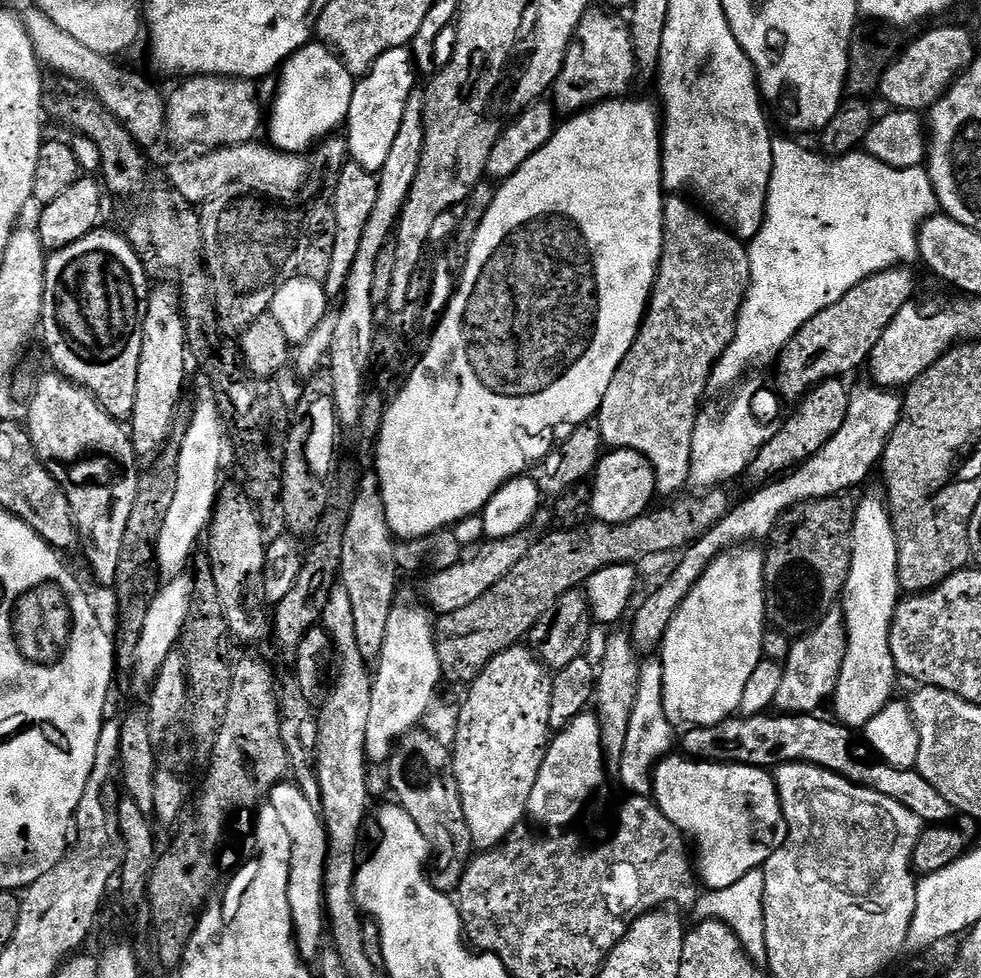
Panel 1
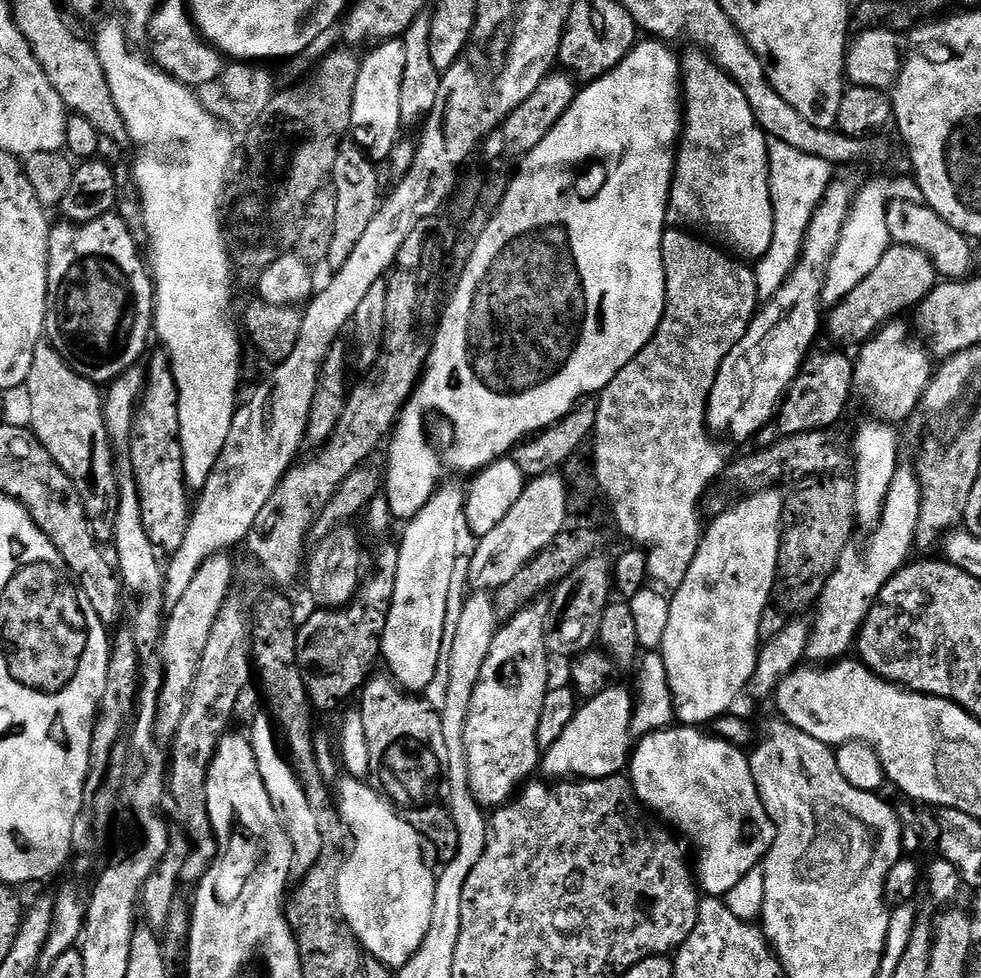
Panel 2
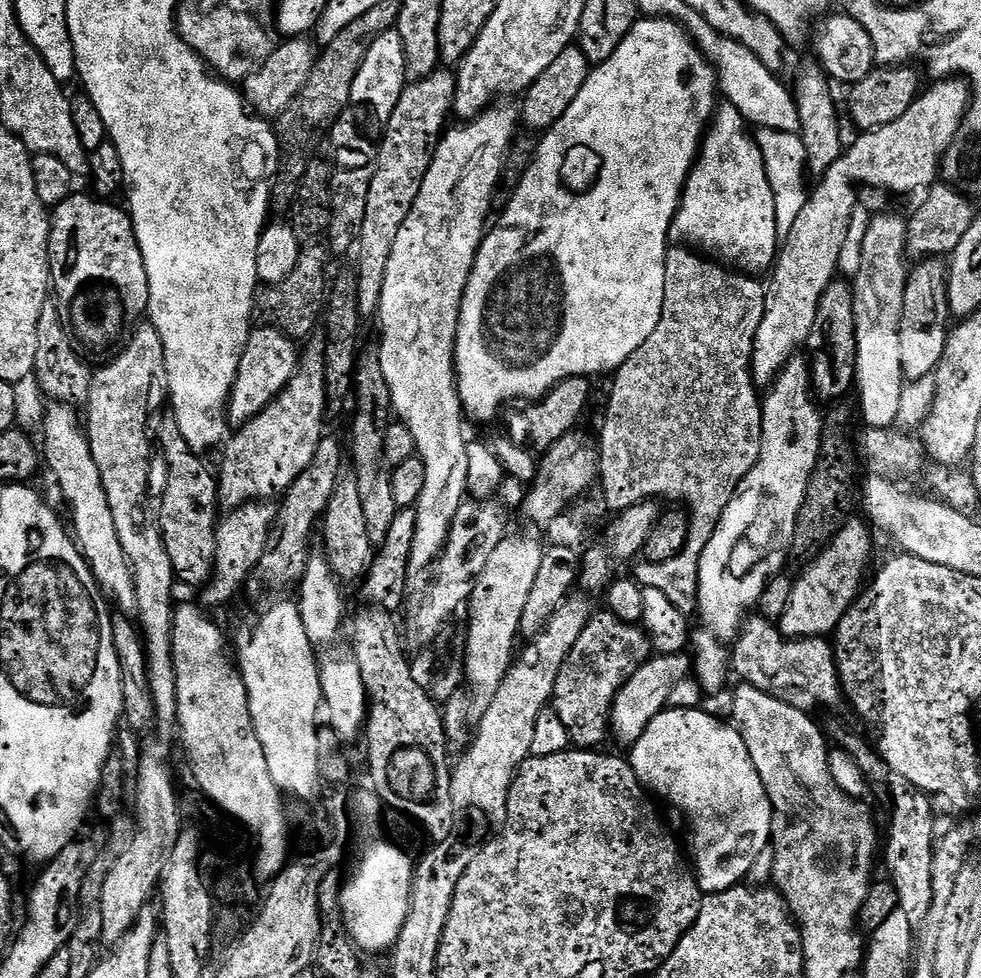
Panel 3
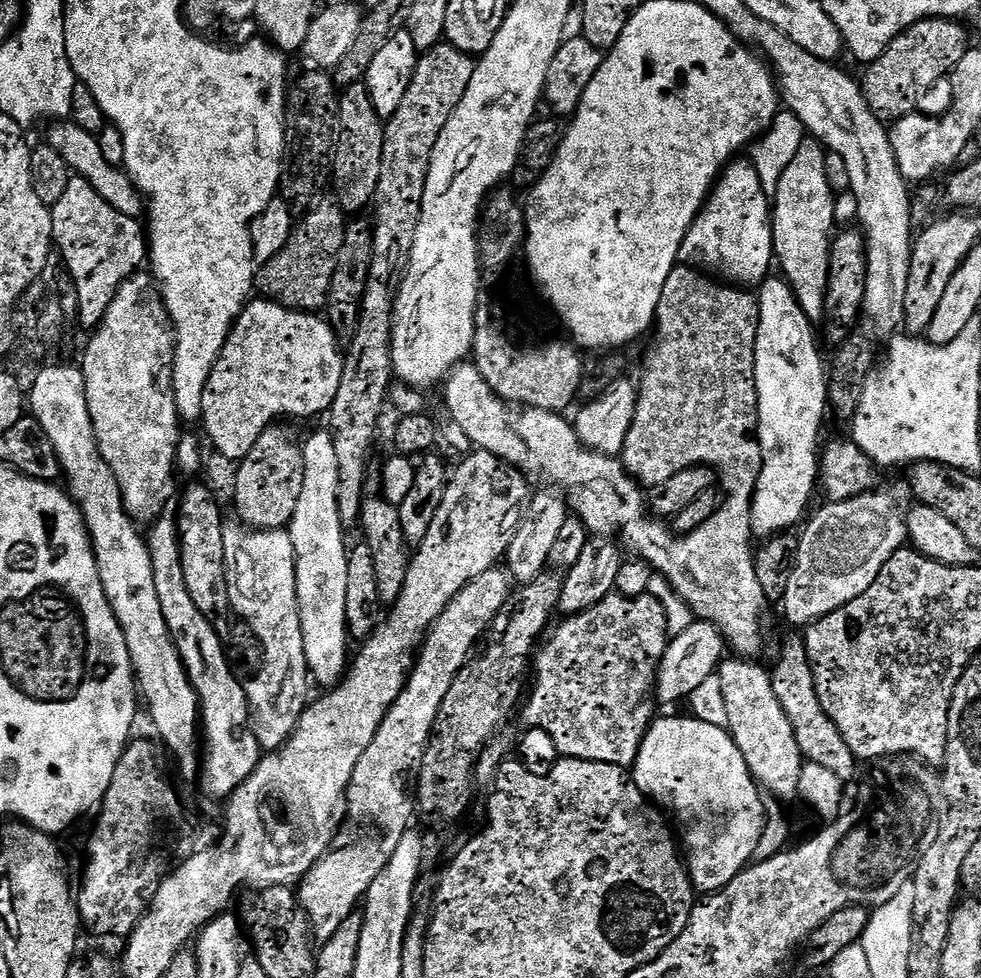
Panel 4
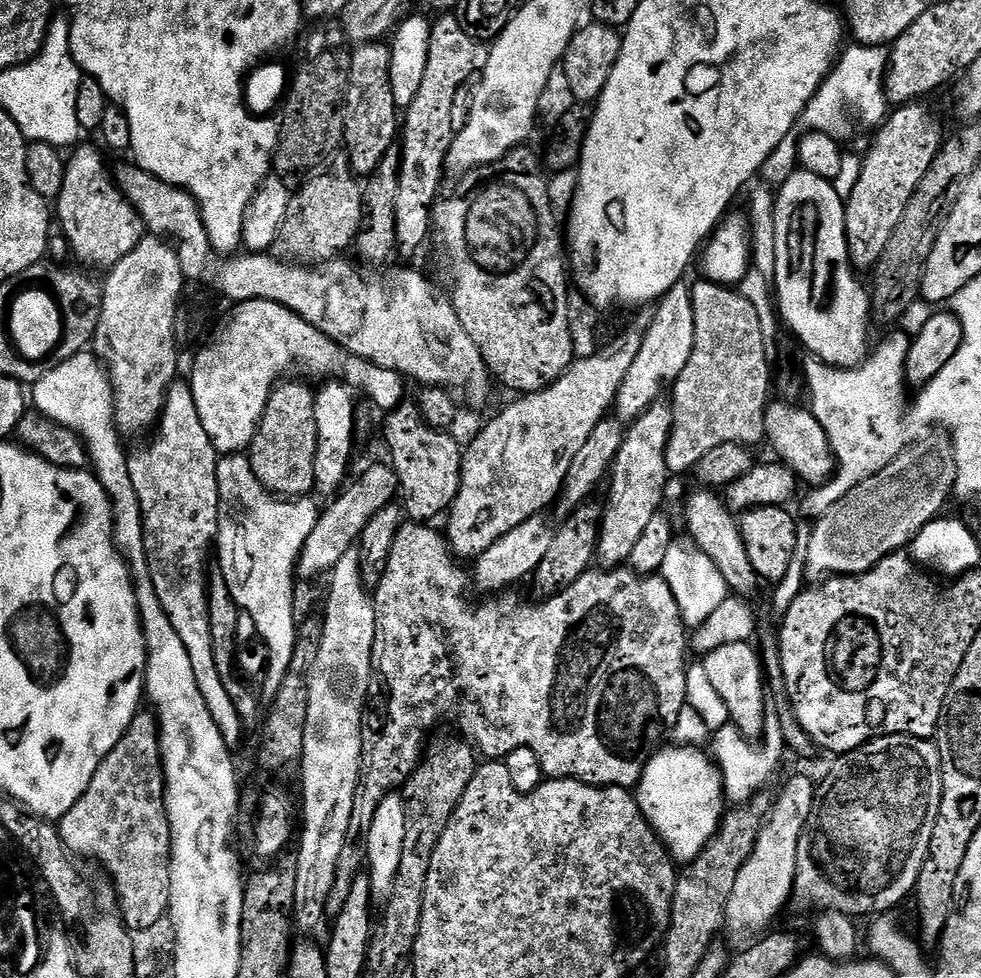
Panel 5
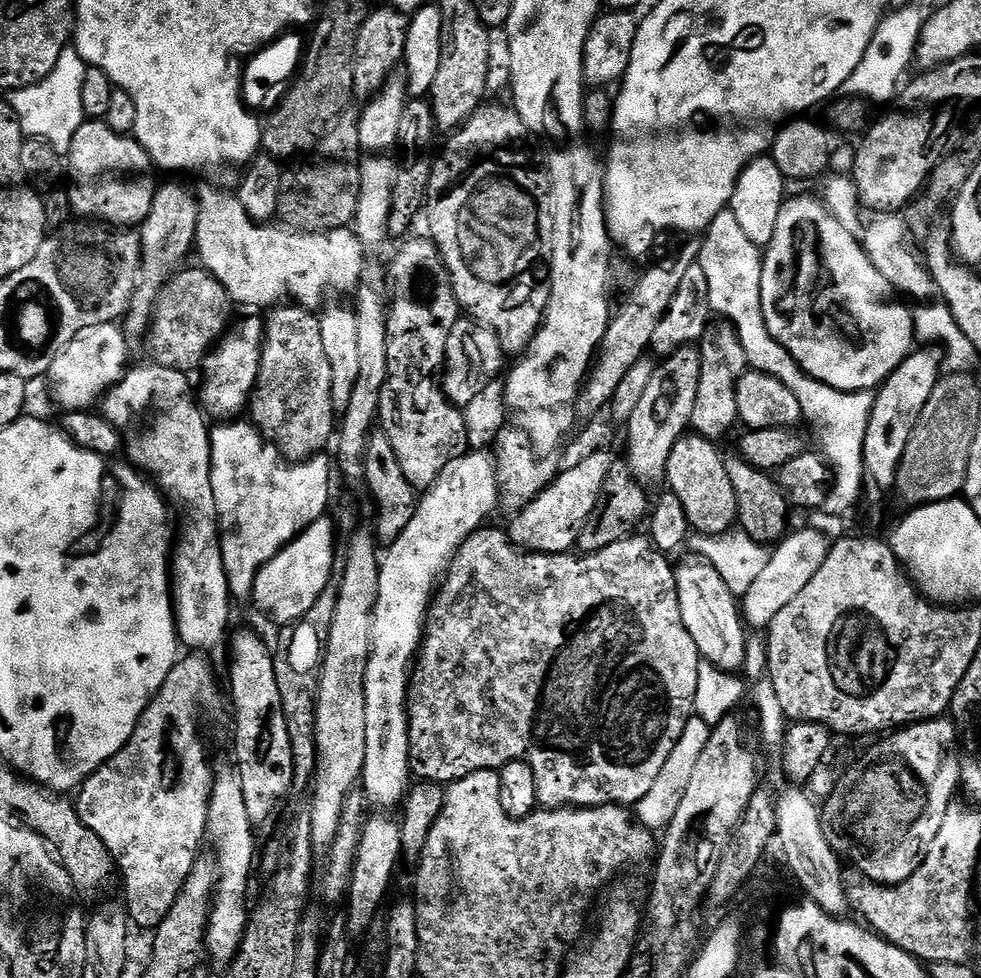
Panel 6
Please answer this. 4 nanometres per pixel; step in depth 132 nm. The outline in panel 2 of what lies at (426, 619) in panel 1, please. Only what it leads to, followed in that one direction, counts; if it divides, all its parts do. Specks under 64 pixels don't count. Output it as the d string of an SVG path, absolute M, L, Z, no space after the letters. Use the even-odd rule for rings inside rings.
M441 483L436 493L430 498L430 502L426 506L422 506L422 510L413 520L407 521L403 525L404 537L399 537L398 540L400 546L400 553L398 554L398 582L394 582L394 602L390 606L390 614L386 618L386 630L380 643L380 650L383 663L385 665L388 663L389 669L387 668L387 671L392 679L413 694L423 693L430 686L430 682L434 679L435 671L438 670L438 664L446 652L446 636L444 640L444 631L447 633L450 628L450 618L448 622L448 599L452 596L452 579L456 576L456 551L460 548L460 530L462 532L462 521L465 519L465 497L466 492L463 487L460 489L456 484Z

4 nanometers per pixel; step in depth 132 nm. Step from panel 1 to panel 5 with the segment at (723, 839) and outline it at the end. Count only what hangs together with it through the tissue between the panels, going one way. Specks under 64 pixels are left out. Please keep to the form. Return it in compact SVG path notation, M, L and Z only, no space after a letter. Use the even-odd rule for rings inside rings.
M661 747L652 753L648 765L640 775L640 782L634 789L634 795L642 814L660 837L660 843L667 848L669 856L677 865L687 866L700 857L700 852L720 827L720 821L726 811L723 778L713 757L707 751L704 753L699 747L668 747Z

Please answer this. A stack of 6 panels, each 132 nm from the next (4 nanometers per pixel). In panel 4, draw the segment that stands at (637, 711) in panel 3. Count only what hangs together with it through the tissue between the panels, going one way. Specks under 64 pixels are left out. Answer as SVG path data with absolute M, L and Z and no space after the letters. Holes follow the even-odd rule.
M697 619L682 634L671 637L668 649L660 660L654 677L654 696L661 705L687 701L702 686L702 682L713 679L726 656L726 641L714 625Z

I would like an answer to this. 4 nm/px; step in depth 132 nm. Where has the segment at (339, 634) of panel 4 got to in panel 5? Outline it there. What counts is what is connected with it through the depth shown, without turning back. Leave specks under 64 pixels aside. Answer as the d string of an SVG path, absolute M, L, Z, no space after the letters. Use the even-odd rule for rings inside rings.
M332 378L315 389L314 422L318 426L318 444L314 454L315 491L332 498L345 487L348 476L350 452L356 444L356 400L353 389L339 379ZM354 396L354 397L352 397ZM348 476L348 477L347 477ZM345 479L345 480L344 480Z

